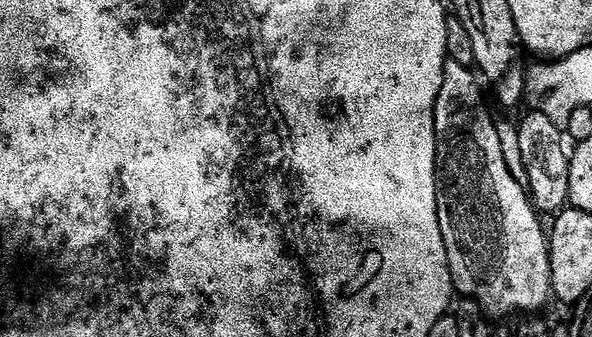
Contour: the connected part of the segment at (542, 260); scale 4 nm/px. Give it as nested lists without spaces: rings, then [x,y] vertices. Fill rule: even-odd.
[[[449,60],[444,65],[444,81],[442,90],[438,90],[438,102],[432,113],[434,114],[434,130],[436,131],[436,213],[442,230],[442,238],[448,255],[448,265],[452,271],[452,283],[461,297],[475,300],[485,313],[493,312],[494,315],[503,317],[505,314],[536,314],[540,307],[552,296],[552,271],[550,270],[550,258],[548,257],[549,237],[546,228],[540,225],[541,217],[532,206],[531,199],[525,185],[520,184],[510,174],[510,166],[506,166],[506,158],[502,155],[502,142],[498,142],[498,130],[494,116],[488,113],[484,105],[484,92],[477,73],[472,68],[458,66],[458,62]]]

